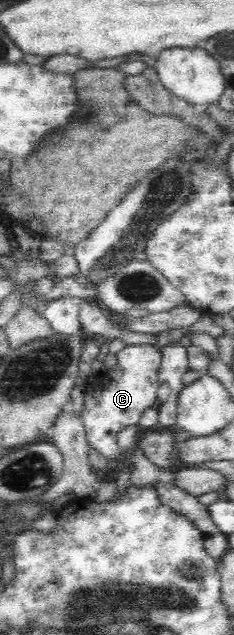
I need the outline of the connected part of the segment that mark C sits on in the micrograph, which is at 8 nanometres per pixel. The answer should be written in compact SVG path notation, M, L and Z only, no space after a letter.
M126 345L116 354L117 363L100 377L90 376L85 395L82 421L88 445L104 459L120 467L128 463L129 451L125 453L117 446L118 434L140 421L140 415L148 406L156 405L159 388L159 367L162 352L157 345Z

